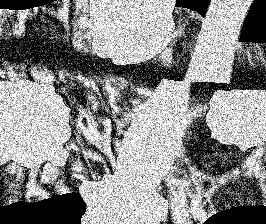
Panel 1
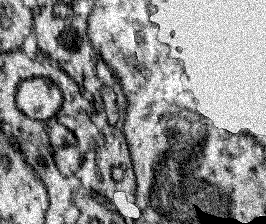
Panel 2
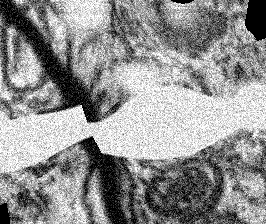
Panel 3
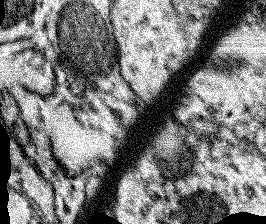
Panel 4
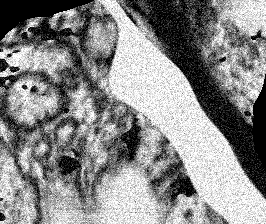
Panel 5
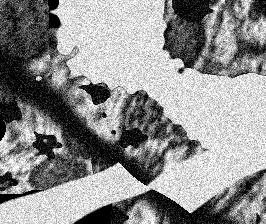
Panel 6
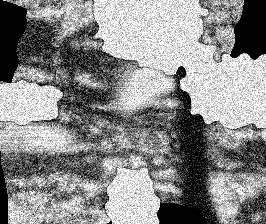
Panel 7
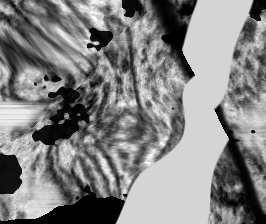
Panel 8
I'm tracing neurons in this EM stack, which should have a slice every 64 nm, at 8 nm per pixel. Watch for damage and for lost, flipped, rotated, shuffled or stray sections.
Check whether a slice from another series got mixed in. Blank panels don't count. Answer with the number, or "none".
7

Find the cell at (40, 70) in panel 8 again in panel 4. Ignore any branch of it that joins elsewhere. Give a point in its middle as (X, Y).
(35, 71)

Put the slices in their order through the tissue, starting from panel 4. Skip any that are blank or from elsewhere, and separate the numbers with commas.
4, 1, 6, 2, 3, 5, 8

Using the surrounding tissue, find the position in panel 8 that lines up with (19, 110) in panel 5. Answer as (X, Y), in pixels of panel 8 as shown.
(21, 93)

